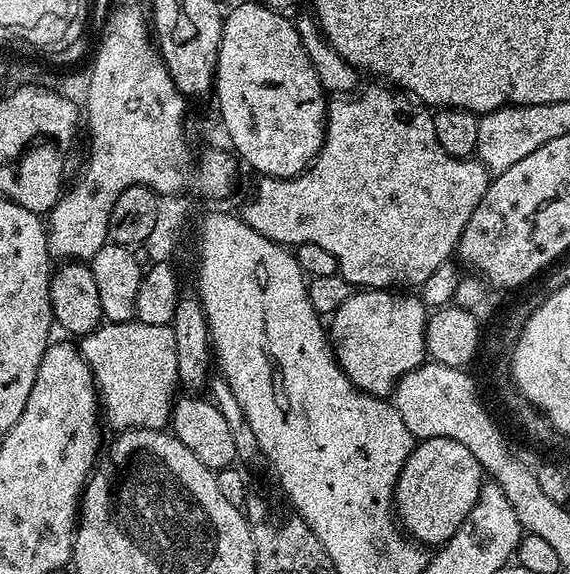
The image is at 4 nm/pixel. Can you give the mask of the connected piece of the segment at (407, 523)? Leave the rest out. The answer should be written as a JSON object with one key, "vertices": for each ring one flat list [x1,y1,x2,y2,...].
{"vertices":[[426,438,417,441,396,481,395,517,415,541,446,543,470,516,481,485,482,471,478,460,474,460,474,452,458,444,458,440]]}

